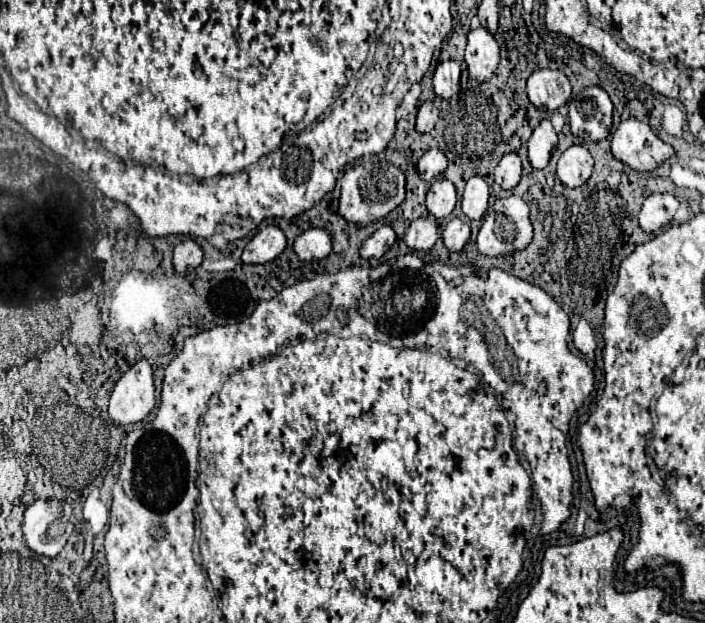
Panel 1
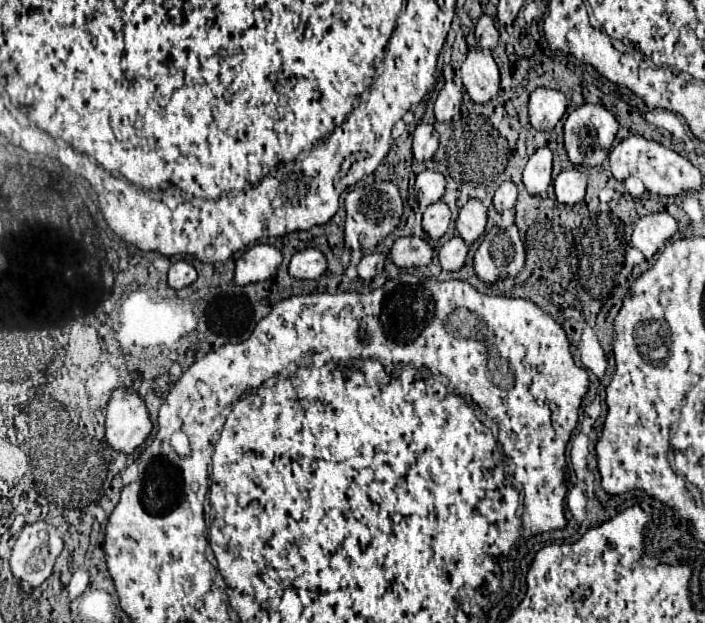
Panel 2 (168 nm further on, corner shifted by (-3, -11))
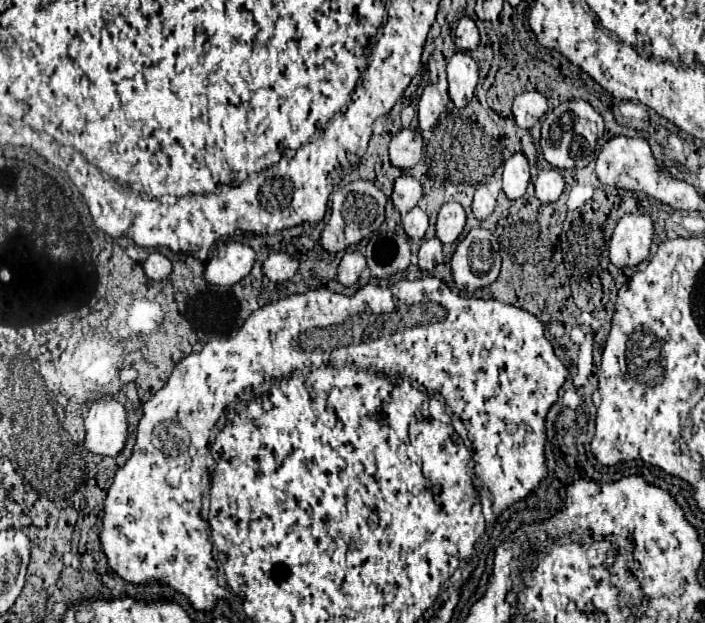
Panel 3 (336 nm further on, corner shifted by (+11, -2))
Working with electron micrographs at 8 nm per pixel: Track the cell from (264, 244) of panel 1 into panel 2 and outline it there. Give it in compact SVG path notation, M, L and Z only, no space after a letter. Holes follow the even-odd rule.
M256 245L248 249L238 261L234 271L236 285L248 285L256 281L270 279L282 263L282 253L272 245Z

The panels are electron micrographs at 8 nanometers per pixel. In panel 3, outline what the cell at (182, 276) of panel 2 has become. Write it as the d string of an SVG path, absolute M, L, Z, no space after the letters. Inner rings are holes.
M152 252L146 262L144 262L144 272L148 278L152 280L164 280L168 278L168 274L172 272L172 264L166 256L162 256L160 252Z

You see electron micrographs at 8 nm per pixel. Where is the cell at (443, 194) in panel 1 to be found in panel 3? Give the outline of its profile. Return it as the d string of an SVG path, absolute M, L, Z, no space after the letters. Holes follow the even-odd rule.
M416 206L402 218L402 224L404 224L402 228L408 238L420 240L420 238L424 238L426 230L428 230L428 216L420 206Z

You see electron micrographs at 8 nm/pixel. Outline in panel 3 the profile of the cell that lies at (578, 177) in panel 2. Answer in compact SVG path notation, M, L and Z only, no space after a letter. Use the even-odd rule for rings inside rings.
M550 168L550 170L544 170L538 174L534 188L536 188L536 198L542 204L552 204L560 198L560 194L564 190L564 178L558 168Z

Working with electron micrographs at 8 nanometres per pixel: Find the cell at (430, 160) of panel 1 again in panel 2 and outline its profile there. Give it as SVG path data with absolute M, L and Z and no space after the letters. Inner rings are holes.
M424 169L422 173L418 173L416 199L418 199L420 207L428 207L428 205L440 201L444 195L444 187L446 187L446 179L442 173L430 171L430 169Z

